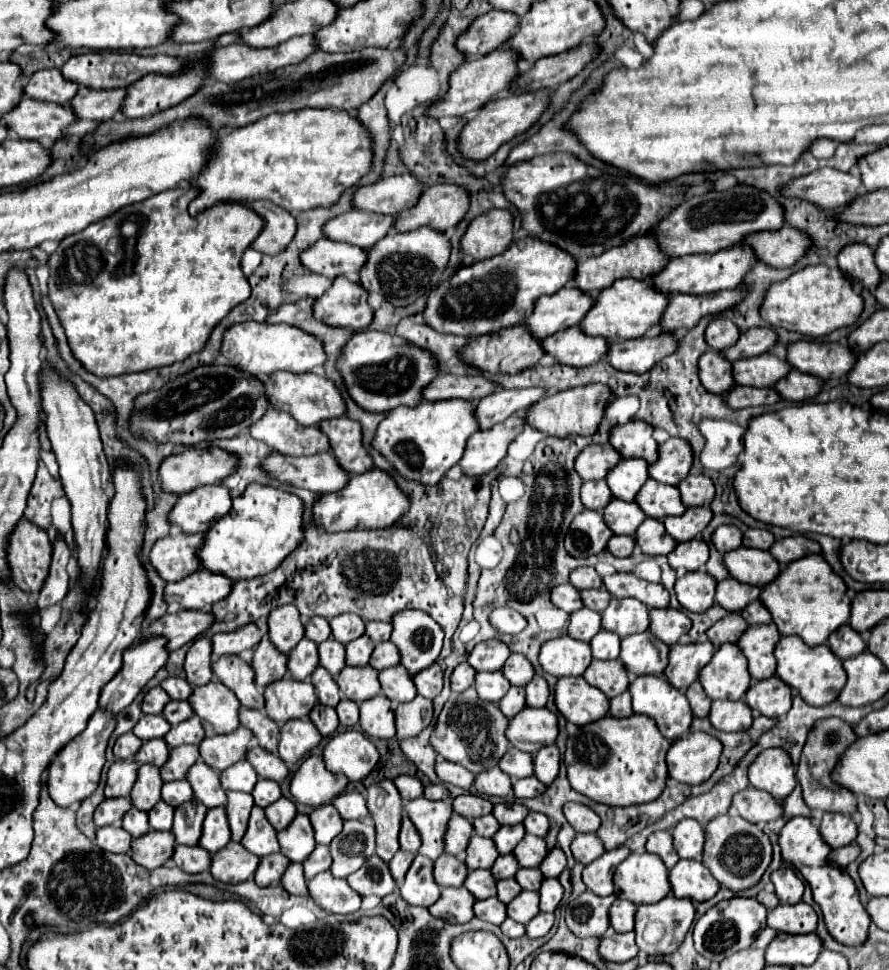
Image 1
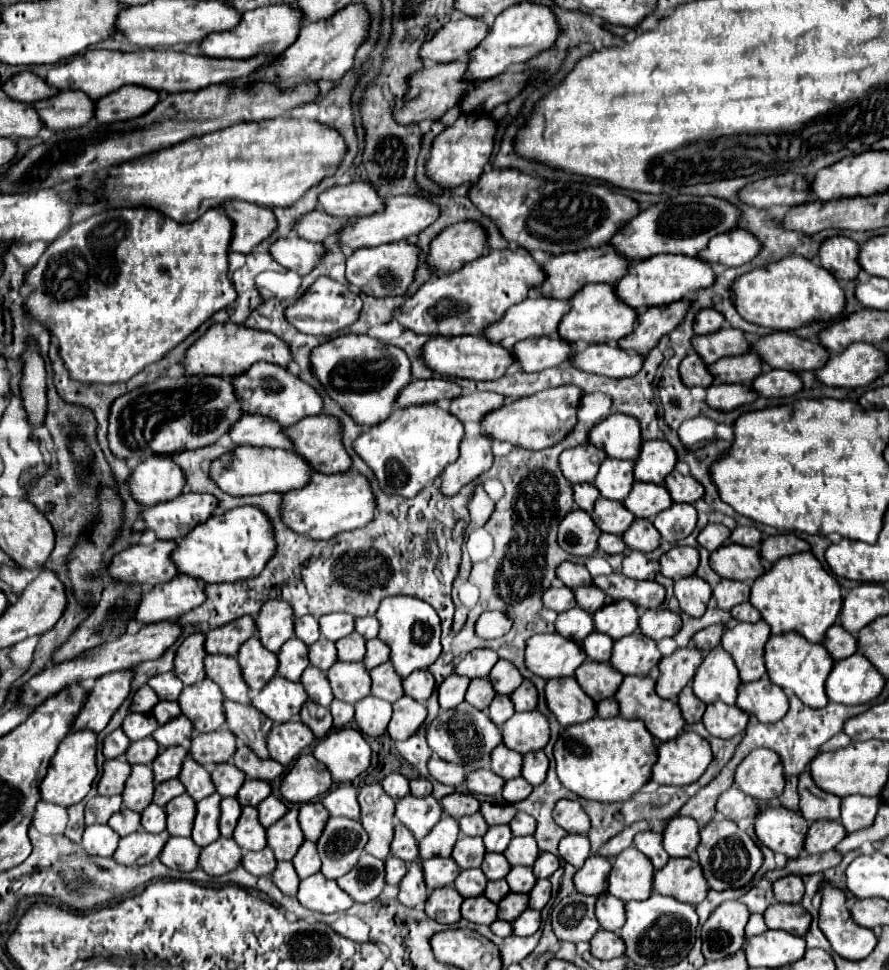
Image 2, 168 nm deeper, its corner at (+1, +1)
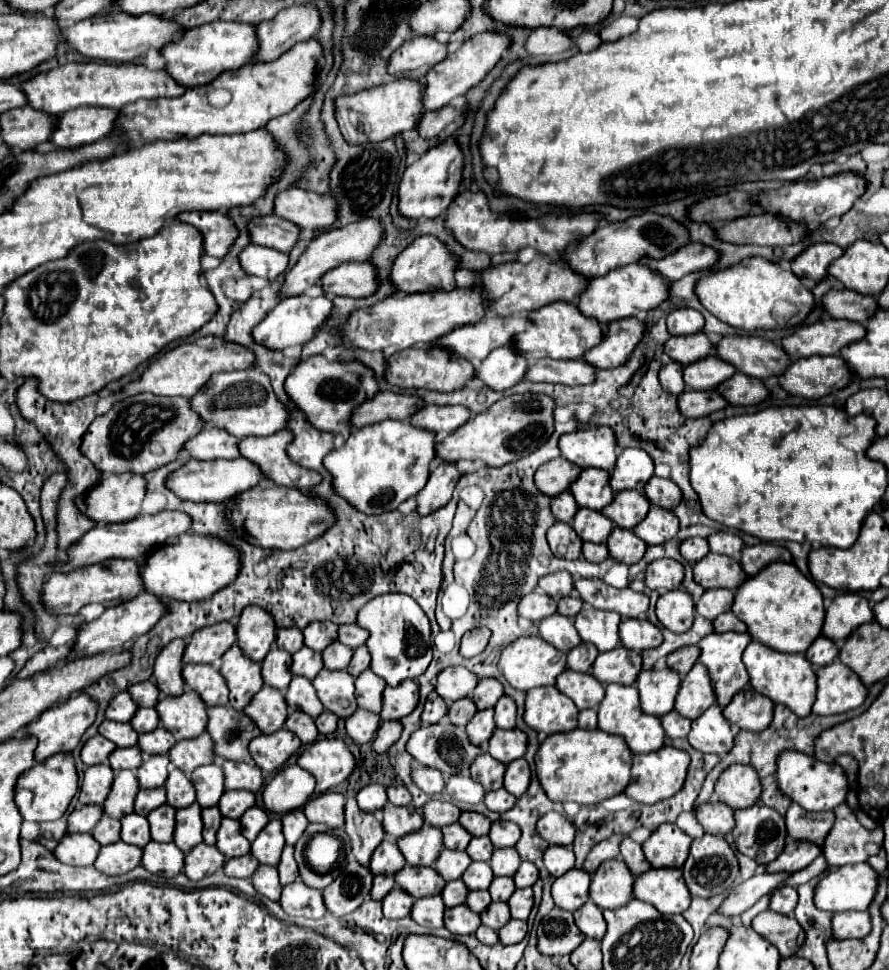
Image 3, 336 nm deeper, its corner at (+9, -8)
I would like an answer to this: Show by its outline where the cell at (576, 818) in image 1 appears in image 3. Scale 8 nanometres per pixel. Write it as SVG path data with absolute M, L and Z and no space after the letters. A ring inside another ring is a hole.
M555 811L547 813L545 817L541 817L537 821L537 831L551 845L565 845L565 847L569 847L573 843L573 839L575 839L573 823L565 815L555 813Z

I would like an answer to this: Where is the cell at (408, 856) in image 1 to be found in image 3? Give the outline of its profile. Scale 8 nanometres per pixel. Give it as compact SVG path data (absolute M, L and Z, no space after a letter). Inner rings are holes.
M375 875L373 879L373 889L371 889L371 897L375 901L383 901L385 895L393 889L393 877L391 875Z

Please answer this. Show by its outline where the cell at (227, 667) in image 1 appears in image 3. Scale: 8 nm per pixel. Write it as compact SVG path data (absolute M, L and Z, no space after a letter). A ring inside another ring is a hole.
M185 665L183 679L187 687L201 695L207 707L229 705L229 687L225 679L221 679L221 673L211 665Z

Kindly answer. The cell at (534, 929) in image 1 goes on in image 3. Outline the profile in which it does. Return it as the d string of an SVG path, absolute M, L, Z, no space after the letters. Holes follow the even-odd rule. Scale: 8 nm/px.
M511 919L505 927L499 929L499 941L505 945L513 945L523 941L523 937L527 935L527 921L519 921L519 919Z

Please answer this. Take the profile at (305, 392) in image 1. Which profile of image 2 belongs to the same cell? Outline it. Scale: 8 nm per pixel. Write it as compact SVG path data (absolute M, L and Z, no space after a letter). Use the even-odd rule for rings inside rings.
M269 362L253 364L247 372L233 378L233 390L245 414L267 416L279 422L281 426L293 426L301 418L321 412L321 396L309 384L305 384L295 374L291 374L289 370L277 364L269 364Z

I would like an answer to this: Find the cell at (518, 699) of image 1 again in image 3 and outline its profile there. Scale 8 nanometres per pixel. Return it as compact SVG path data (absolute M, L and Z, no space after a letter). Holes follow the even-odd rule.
M485 709L485 711L477 711L475 717L467 723L467 733L471 743L481 745L485 741L489 741L489 737L495 731L495 723L493 723L493 709Z

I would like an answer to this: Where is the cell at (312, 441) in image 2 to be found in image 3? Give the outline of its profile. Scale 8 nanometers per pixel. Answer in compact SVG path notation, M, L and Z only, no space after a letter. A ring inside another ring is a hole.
M289 429L277 431L269 437L245 437L239 443L239 451L243 457L251 459L261 467L261 471L277 485L311 489L321 483L321 475L317 471L309 471L307 467L297 467L293 459L285 453L285 447L293 441L293 433Z

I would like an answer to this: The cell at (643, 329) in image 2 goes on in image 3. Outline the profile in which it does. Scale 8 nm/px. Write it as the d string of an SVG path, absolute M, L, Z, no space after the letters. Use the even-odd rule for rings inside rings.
M637 317L619 319L609 323L609 331L603 341L585 353L585 359L597 369L613 369L625 363L633 353L633 347L645 335L645 323Z

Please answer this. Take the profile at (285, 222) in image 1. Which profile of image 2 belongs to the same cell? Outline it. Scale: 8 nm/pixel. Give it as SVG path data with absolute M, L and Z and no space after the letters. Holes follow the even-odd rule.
M229 200L219 206L229 220L233 222L233 236L229 248L233 252L249 254L257 242L267 238L273 232L275 218L271 208L253 206L242 200Z

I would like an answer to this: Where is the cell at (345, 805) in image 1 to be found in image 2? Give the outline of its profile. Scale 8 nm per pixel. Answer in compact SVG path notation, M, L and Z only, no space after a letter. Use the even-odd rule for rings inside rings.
M339 786L321 798L321 804L327 808L329 816L345 816L351 820L359 820L359 804L357 790L353 786Z

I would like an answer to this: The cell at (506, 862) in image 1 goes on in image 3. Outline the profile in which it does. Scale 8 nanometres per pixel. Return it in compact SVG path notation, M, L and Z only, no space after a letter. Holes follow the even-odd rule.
M479 861L479 863L471 863L469 869L463 873L461 879L463 879L465 885L473 891L473 889L489 889L493 877L495 877L495 875L493 875L489 863Z

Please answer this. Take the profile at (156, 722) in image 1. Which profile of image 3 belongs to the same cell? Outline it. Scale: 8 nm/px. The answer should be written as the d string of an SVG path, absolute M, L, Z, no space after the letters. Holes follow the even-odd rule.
M103 721L99 733L109 741L113 741L117 747L133 747L139 739L139 733L129 723L117 723L117 721Z

